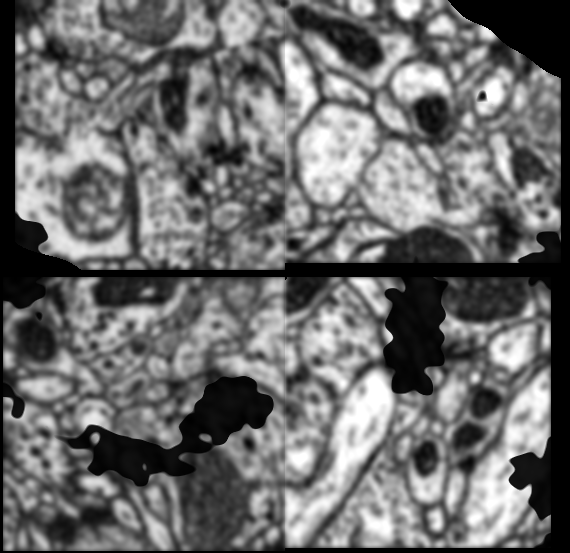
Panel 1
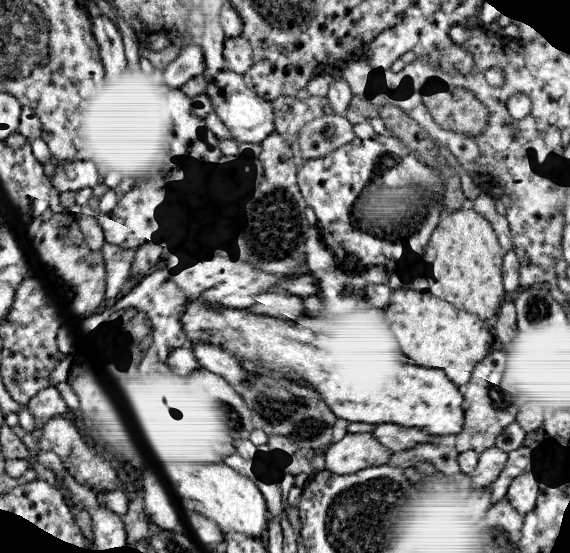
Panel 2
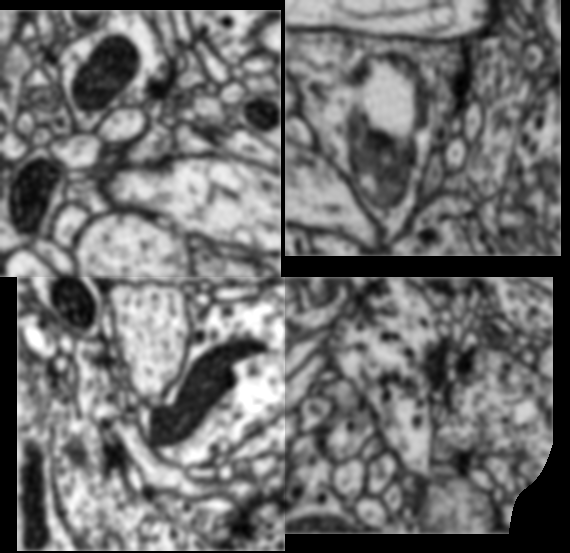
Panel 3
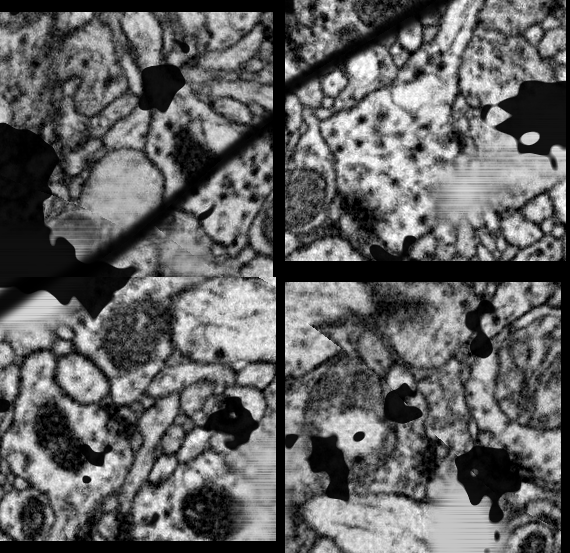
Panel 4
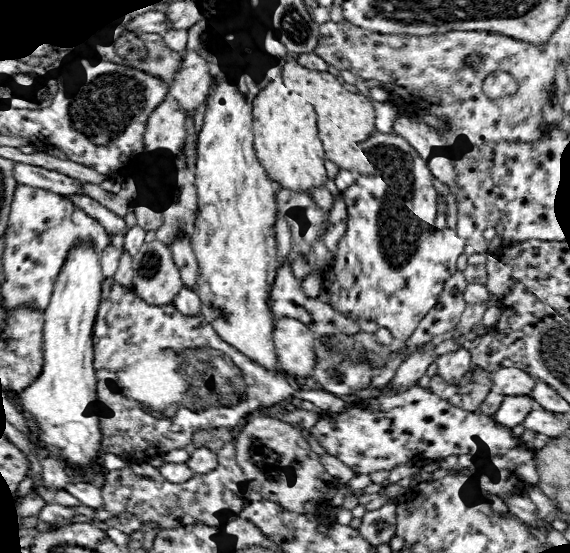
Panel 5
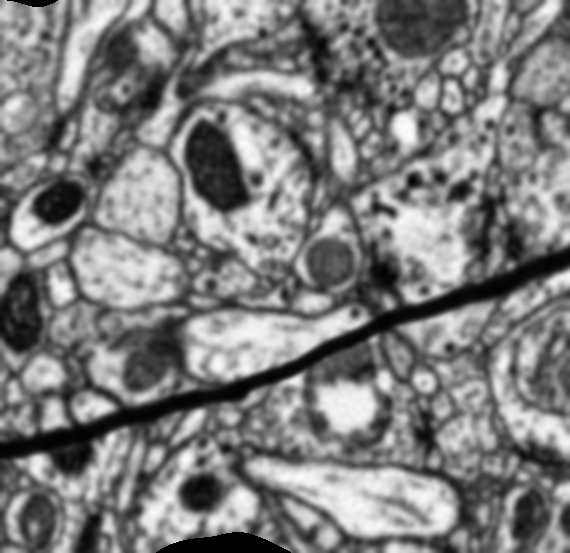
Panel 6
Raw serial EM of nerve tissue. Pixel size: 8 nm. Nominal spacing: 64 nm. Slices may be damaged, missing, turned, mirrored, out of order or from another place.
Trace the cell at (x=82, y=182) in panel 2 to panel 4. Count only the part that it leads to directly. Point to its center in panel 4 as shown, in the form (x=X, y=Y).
(x=517, y=232)

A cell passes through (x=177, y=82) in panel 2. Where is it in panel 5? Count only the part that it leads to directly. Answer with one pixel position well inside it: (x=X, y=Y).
(x=511, y=413)

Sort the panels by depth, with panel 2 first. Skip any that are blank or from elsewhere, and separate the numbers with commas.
2, 1, 5, 3, 6, 4

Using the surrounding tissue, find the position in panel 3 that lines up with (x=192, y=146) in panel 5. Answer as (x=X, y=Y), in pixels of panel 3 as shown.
(x=147, y=150)

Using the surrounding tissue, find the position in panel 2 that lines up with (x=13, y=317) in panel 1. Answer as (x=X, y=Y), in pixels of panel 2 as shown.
(x=265, y=260)

